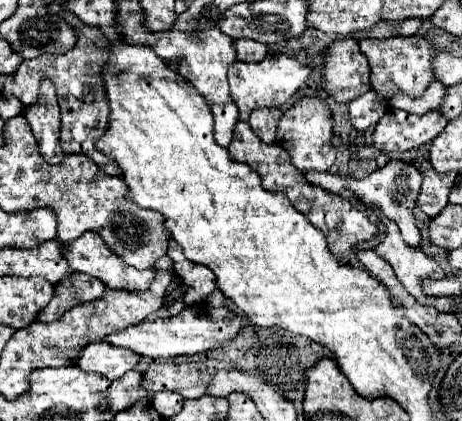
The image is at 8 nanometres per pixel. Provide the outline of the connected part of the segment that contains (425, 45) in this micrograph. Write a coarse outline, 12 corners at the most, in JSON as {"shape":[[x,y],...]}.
{"shape":[[428,38],[360,40],[372,90],[422,96],[434,82]]}

